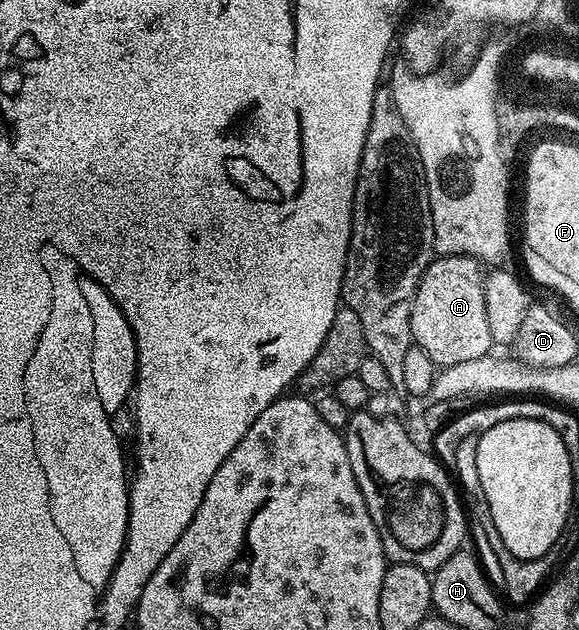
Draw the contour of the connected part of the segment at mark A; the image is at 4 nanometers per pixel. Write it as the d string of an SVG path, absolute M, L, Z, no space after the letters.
M439 255L425 269L411 306L411 337L414 346L429 353L436 368L476 360L492 350L484 278L484 264L468 255Z

